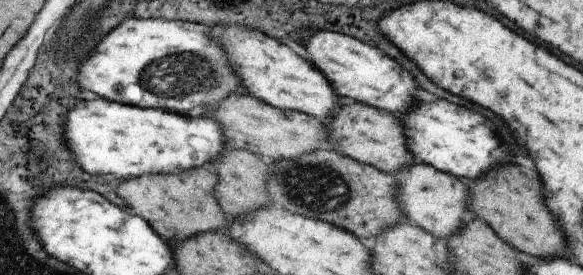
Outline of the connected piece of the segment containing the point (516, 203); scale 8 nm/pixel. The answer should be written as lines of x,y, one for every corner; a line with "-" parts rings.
508,164
498,172
490,170
468,182
470,196
466,200
466,208
523,258
562,258
566,252
566,242
556,218
542,200
540,188
540,178
534,168
528,170
518,164

